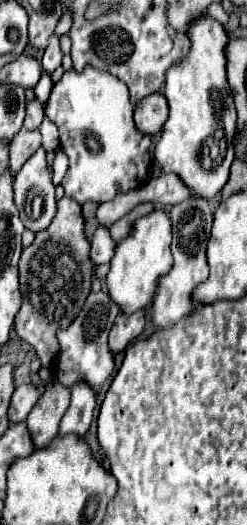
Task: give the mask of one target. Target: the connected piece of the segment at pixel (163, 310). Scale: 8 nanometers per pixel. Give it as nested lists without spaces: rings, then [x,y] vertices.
[[[189,198],[185,202],[179,202],[171,206],[169,218],[173,222],[173,256],[175,264],[173,270],[159,280],[159,292],[153,300],[153,322],[157,328],[167,328],[181,320],[183,316],[189,316],[195,310],[195,304],[191,302],[191,292],[197,284],[201,284],[209,276],[209,266],[205,258],[207,240],[213,226],[213,206],[205,198]]]

